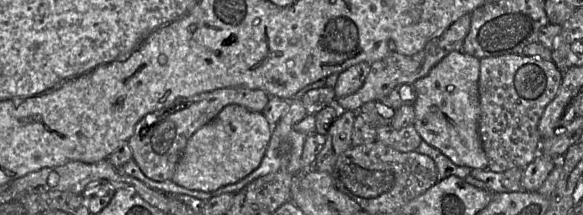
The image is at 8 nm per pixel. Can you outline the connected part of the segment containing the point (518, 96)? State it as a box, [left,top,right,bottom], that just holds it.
[479,54,563,173]

